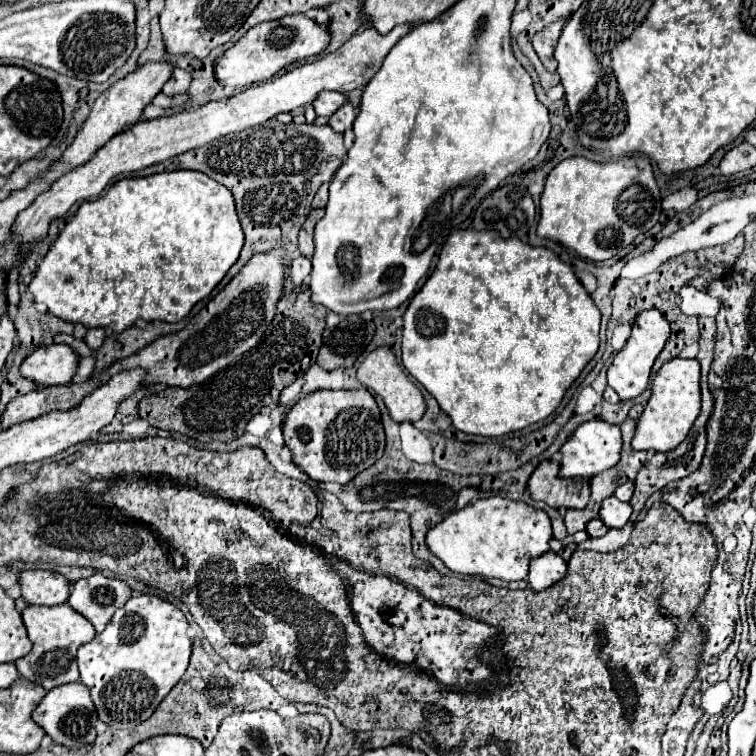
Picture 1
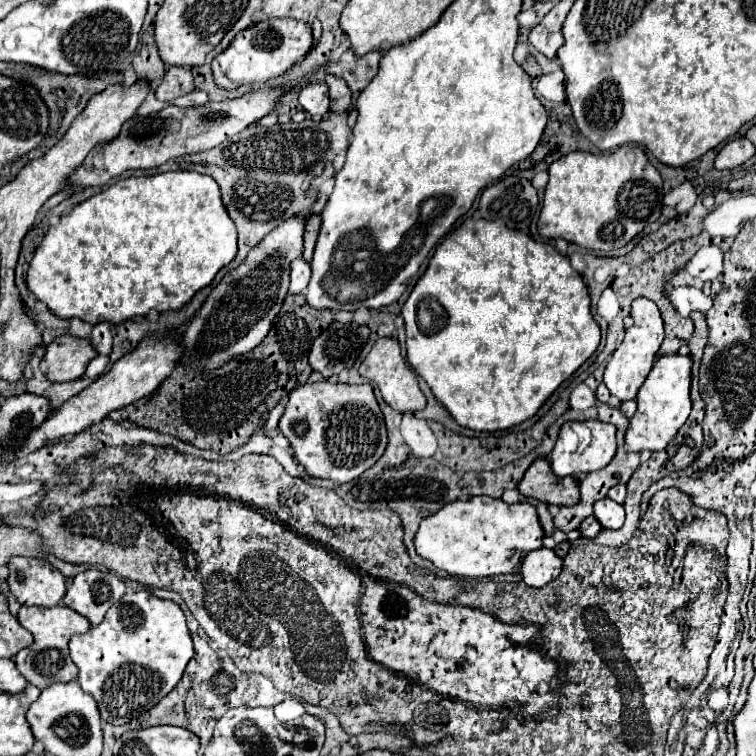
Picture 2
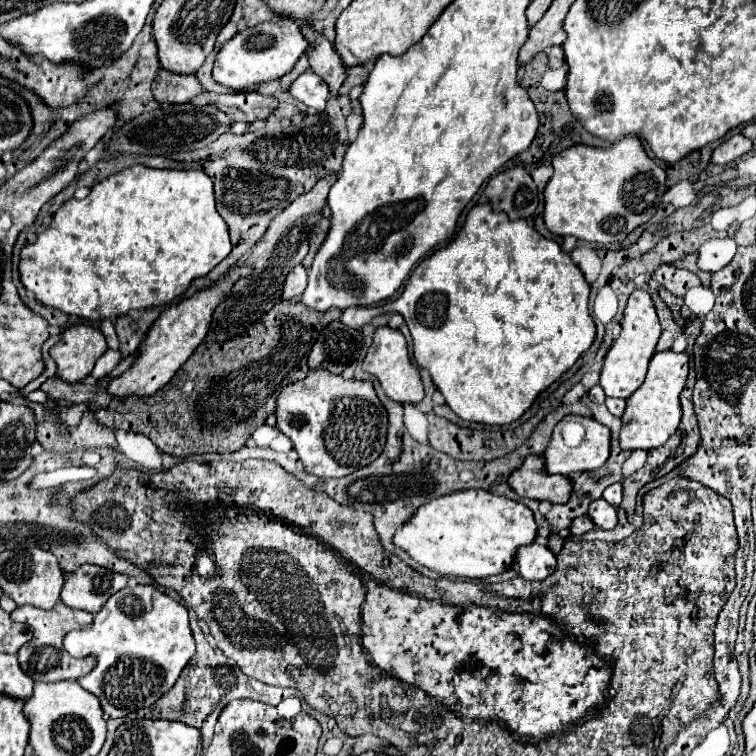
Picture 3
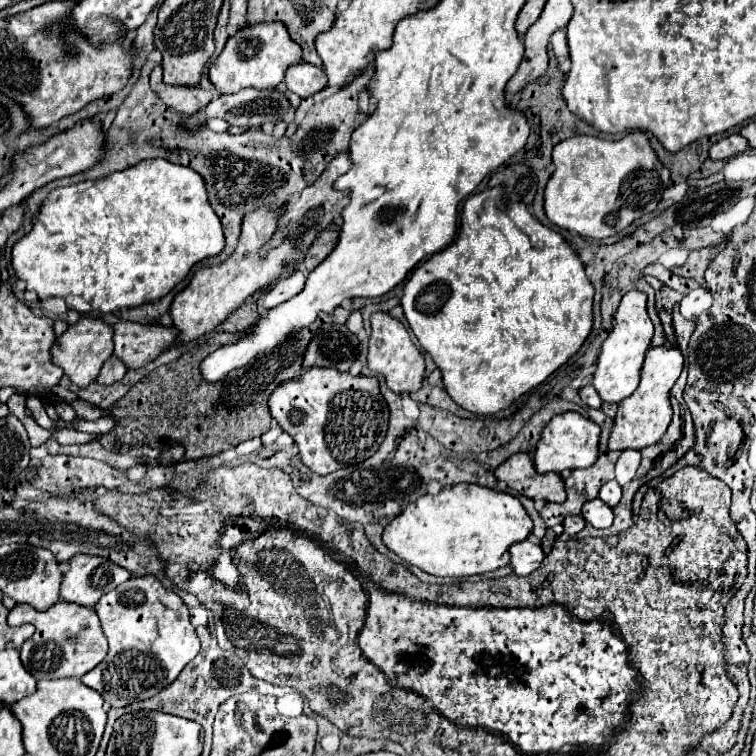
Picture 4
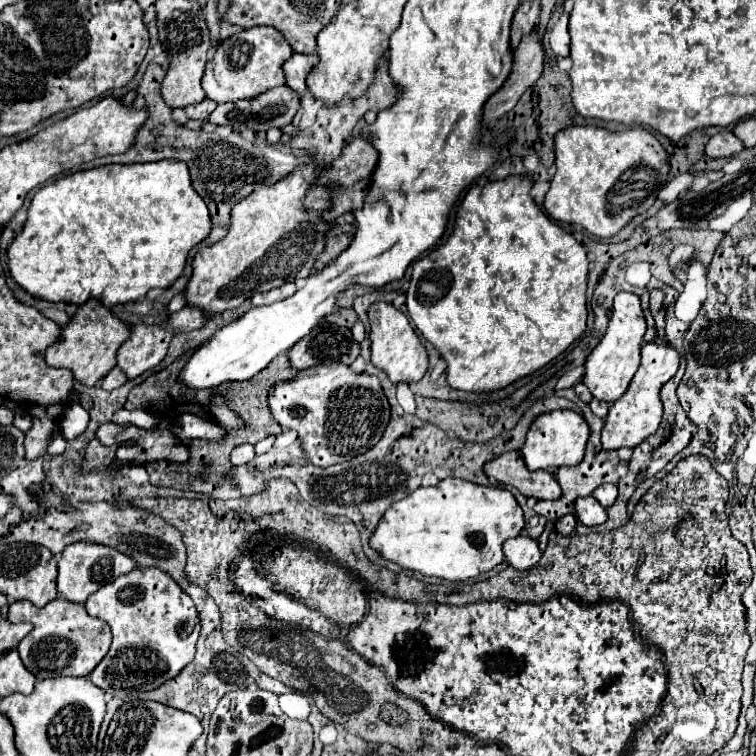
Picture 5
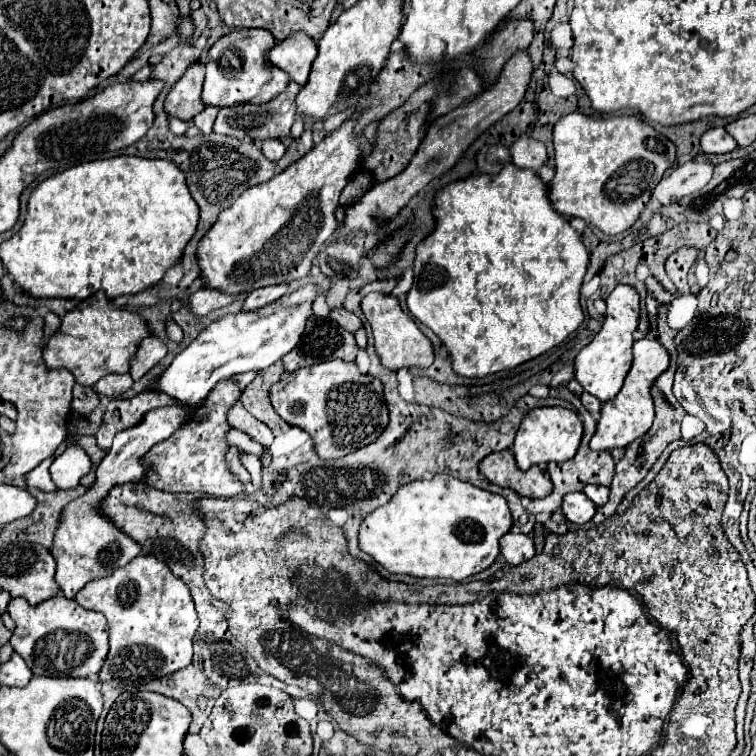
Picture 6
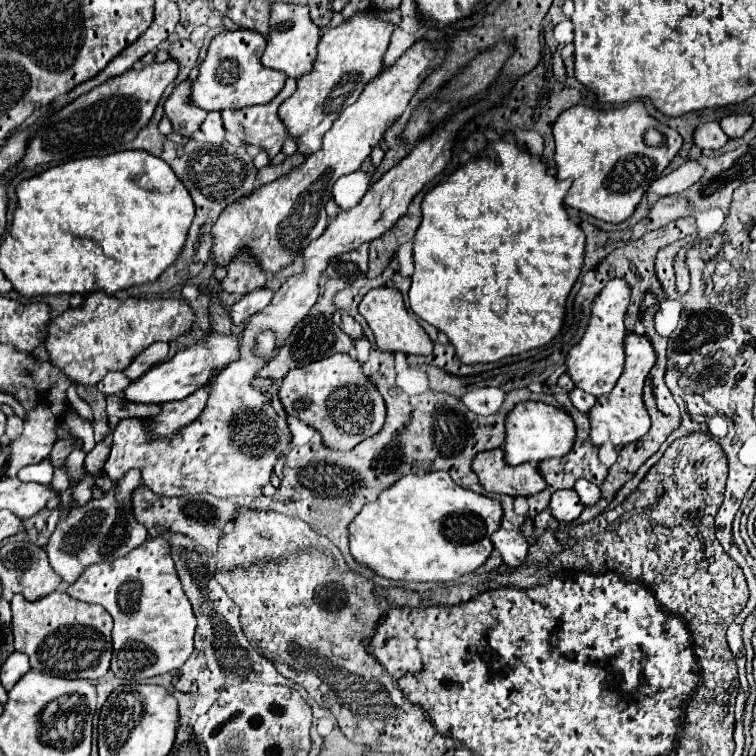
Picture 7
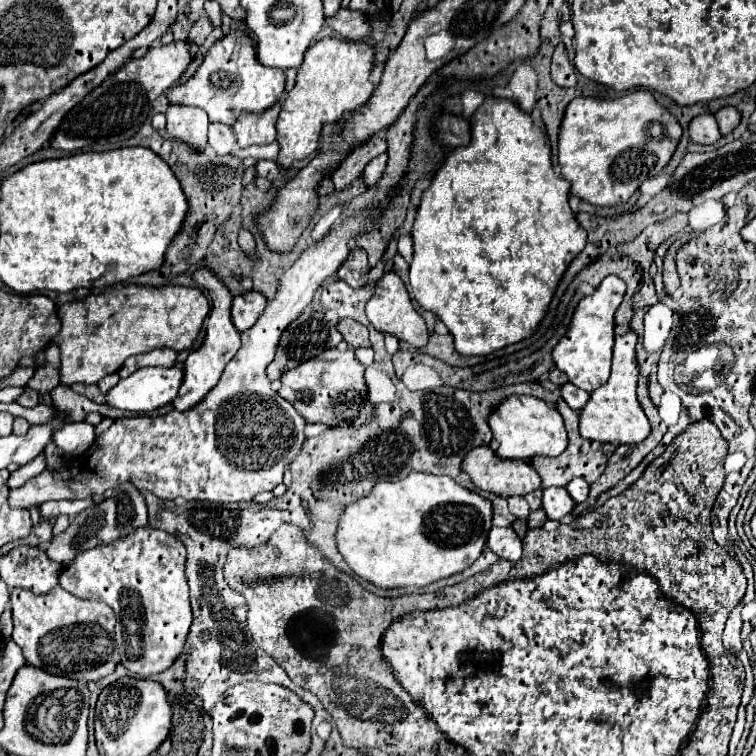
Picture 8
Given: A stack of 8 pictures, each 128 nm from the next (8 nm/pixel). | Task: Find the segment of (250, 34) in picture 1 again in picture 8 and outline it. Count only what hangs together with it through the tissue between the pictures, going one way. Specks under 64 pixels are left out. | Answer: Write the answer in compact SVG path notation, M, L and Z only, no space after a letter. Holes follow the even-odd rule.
M234 30L226 34L222 40L214 42L196 74L184 84L170 86L166 90L166 98L170 104L202 108L212 122L232 126L236 124L238 114L262 114L264 110L272 108L280 100L284 84L284 70L266 68L258 64L250 36L244 30Z

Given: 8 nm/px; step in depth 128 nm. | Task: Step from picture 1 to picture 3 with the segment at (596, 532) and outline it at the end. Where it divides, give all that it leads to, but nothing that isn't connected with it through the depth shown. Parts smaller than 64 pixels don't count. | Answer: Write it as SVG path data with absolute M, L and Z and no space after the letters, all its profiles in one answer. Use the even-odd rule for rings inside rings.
M590 516L574 518L574 520L572 520L572 524L570 524L570 532L572 532L572 536L582 536L582 534L590 532L592 528L594 528L594 524L592 524Z

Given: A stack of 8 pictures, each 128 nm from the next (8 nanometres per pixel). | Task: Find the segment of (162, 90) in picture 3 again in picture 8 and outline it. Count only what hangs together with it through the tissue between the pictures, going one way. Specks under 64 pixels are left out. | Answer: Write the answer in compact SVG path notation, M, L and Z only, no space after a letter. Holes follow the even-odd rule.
M210 124L210 130L208 130L208 144L220 154L232 154L234 148L236 148L236 136L234 136L234 130L228 128L228 126L222 126L222 124Z

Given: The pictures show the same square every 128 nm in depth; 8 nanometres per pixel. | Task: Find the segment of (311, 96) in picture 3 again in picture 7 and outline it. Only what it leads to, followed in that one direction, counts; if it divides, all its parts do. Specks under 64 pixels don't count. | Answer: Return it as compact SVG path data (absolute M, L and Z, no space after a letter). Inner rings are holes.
M278 2L270 8L270 32L266 36L268 44L262 54L262 64L272 70L280 70L286 76L300 78L312 68L316 46L320 40L320 28L310 20L310 10L304 4L286 4Z

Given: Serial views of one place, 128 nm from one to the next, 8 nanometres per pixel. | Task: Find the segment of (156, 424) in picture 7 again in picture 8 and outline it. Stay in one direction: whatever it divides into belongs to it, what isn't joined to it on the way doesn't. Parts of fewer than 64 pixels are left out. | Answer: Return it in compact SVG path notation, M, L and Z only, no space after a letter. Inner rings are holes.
M204 266L204 268L198 268L194 270L192 274L194 282L200 284L202 288L208 288L210 292L210 298L212 298L212 310L210 310L210 316L206 318L206 338L204 338L204 344L200 350L192 352L186 362L184 362L184 368L186 368L186 376L182 380L182 388L180 388L180 394L174 398L174 408L176 410L186 410L186 408L192 408L194 404L198 404L208 392L210 388L214 388L222 376L222 370L224 366L234 358L236 350L240 348L240 334L236 330L236 326L232 324L230 320L230 306L232 306L232 294L228 292L228 288Z

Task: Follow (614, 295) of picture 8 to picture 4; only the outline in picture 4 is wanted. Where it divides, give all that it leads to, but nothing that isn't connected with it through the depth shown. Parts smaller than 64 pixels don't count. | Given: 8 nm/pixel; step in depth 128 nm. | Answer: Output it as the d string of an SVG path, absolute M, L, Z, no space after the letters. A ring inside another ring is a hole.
M638 290L626 292L614 314L612 332L608 334L608 338L604 340L600 348L600 354L596 360L596 372L592 376L592 386L596 388L598 396L604 402L618 404L620 400L628 398L636 390L640 382L640 370L644 364L644 356L650 348L652 336L654 336L654 326L646 312L646 294Z

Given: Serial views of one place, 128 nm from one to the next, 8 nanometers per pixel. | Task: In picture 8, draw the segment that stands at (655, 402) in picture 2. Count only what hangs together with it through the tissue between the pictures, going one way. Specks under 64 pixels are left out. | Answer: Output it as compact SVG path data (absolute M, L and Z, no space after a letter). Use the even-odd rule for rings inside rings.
M632 330L614 338L614 360L612 360L610 380L602 388L592 392L590 400L580 410L582 438L620 446L620 444L638 444L646 440L646 436L650 434L650 422L636 400L636 382L638 382L638 366L634 356L636 340L638 336Z

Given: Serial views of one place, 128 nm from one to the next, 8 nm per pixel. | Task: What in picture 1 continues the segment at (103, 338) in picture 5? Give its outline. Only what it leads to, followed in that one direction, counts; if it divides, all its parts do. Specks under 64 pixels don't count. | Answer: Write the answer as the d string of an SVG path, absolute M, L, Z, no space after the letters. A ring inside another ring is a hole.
M50 344L46 348L36 348L22 362L22 376L32 378L36 384L58 386L70 384L78 370L80 356L66 344Z

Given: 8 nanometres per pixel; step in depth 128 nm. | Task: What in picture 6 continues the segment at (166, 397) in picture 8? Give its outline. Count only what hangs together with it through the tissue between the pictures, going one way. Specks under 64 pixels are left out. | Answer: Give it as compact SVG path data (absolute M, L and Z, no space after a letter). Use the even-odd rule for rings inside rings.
M304 286L266 308L226 314L224 318L212 322L190 342L188 348L176 354L172 364L160 374L156 390L188 404L200 404L216 382L248 370L266 370L298 344L304 334L306 320L312 316L314 298L316 286Z

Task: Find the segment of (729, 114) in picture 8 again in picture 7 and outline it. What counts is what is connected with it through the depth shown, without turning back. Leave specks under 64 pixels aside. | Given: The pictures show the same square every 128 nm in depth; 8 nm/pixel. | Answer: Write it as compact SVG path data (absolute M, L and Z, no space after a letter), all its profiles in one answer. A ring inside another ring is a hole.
M750 114L726 116L726 118L720 120L720 126L722 126L722 130L726 132L728 138L738 138L752 126L752 116Z

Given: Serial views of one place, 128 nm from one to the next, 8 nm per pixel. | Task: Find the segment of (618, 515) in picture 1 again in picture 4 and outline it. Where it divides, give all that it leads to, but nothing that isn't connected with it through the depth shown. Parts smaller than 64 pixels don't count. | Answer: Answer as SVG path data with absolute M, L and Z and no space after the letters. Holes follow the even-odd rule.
M594 498L582 506L582 518L594 528L610 528L614 516L610 506L606 506L600 498Z

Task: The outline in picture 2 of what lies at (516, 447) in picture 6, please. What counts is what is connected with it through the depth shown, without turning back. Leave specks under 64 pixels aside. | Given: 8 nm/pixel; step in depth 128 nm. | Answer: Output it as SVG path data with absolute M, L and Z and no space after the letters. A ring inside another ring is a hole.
M588 420L586 426L592 432L592 440L582 452L578 452L578 442L576 442L578 434L574 432L574 422L566 422L560 428L558 442L556 442L552 454L548 456L548 460L552 464L552 472L556 476L570 476L574 472L594 472L594 470L604 468L614 458L614 454L616 454L616 428L612 424L604 424L600 420Z

